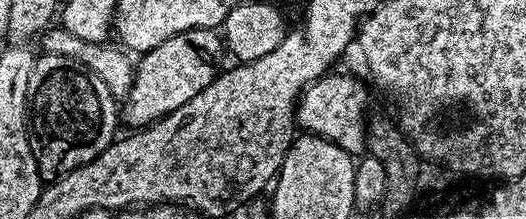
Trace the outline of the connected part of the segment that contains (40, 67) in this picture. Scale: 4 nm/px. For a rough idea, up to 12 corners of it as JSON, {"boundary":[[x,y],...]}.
{"boundary":[[45,54],[27,82],[42,181],[99,158],[118,101],[88,66]]}

